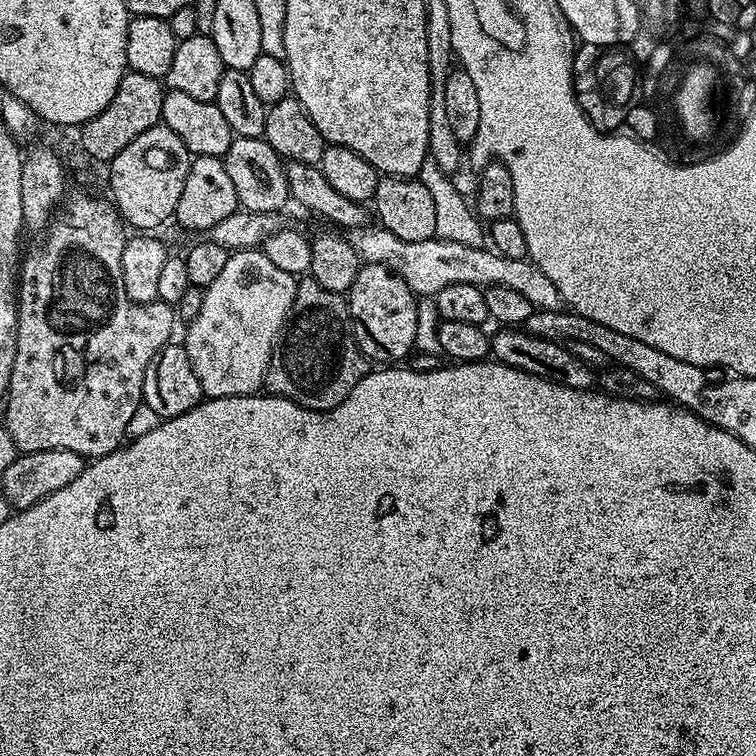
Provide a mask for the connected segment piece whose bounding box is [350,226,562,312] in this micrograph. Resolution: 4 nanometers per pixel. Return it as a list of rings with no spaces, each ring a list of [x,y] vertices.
[[[365,226],[351,233],[350,243],[357,255],[361,261],[385,264],[391,272],[397,272],[417,297],[432,298],[452,283],[470,283],[477,286],[509,287],[510,290],[522,294],[536,310],[554,312],[561,307],[562,301],[554,282],[550,282],[550,278],[542,274],[540,267],[529,259],[515,260],[484,246],[471,248],[439,238],[416,242],[400,241],[387,229],[381,226],[372,227]]]

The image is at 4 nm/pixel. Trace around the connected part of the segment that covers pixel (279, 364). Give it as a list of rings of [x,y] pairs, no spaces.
[[[311,278],[296,285],[294,302],[288,312],[282,342],[272,348],[276,360],[270,358],[264,375],[264,388],[272,384],[273,396],[284,396],[312,412],[328,412],[338,406],[370,371],[370,361],[348,337],[348,301],[341,293],[318,286]]]

